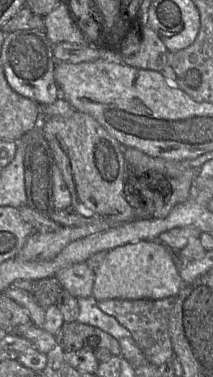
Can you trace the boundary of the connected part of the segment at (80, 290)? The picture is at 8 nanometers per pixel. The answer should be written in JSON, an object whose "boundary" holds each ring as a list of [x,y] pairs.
{"boundary":[[[80,262],[61,269],[55,275],[62,288],[75,297],[90,297],[93,292],[95,272],[87,262]]]}

